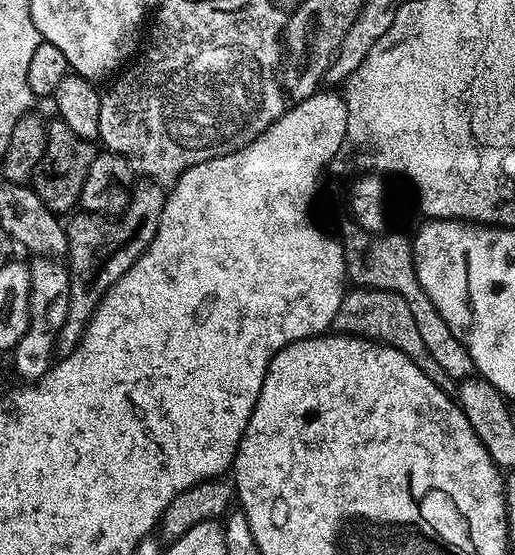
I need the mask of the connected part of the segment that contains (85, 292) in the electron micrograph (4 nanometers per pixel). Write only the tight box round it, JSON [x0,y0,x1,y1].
[56,180,166,358]

